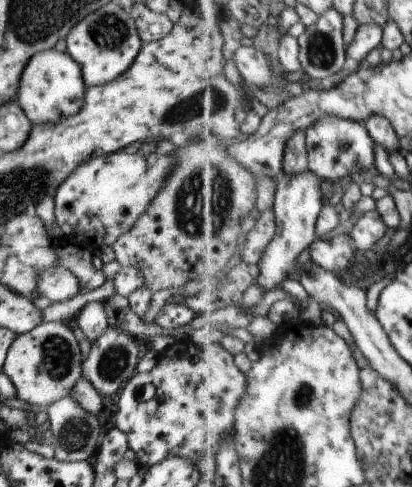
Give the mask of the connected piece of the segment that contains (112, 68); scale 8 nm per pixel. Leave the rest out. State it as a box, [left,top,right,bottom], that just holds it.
[65,2,143,86]

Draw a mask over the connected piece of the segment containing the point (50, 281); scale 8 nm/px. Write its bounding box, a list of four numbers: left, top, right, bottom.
[36,266,82,303]

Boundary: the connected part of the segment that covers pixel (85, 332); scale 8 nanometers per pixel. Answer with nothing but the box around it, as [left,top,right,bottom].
[74,301,109,345]

